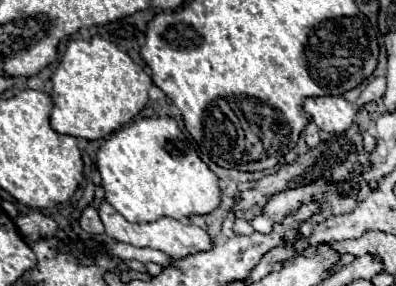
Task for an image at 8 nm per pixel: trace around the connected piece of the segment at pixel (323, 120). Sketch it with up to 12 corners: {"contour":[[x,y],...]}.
{"contour":[[342,96],[306,98],[312,122],[330,134],[352,126],[356,106]]}

